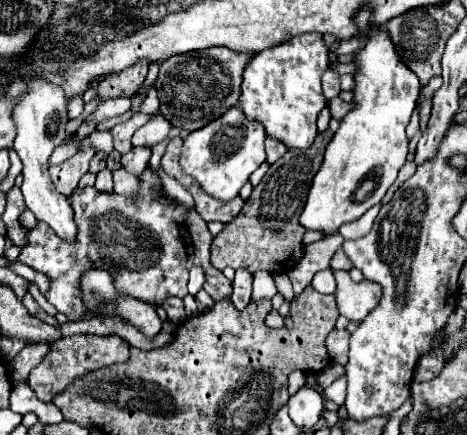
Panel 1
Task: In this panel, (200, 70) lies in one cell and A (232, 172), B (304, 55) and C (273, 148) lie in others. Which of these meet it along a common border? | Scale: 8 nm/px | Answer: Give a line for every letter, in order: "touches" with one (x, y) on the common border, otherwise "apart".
A: touches (214, 120)
B: touches (242, 80)
C: apart

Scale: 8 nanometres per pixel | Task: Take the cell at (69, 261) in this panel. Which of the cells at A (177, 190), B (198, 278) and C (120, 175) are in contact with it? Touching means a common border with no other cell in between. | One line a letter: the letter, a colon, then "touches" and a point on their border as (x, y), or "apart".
A: touches (177, 199)
B: touches (188, 280)
C: touches (129, 195)

